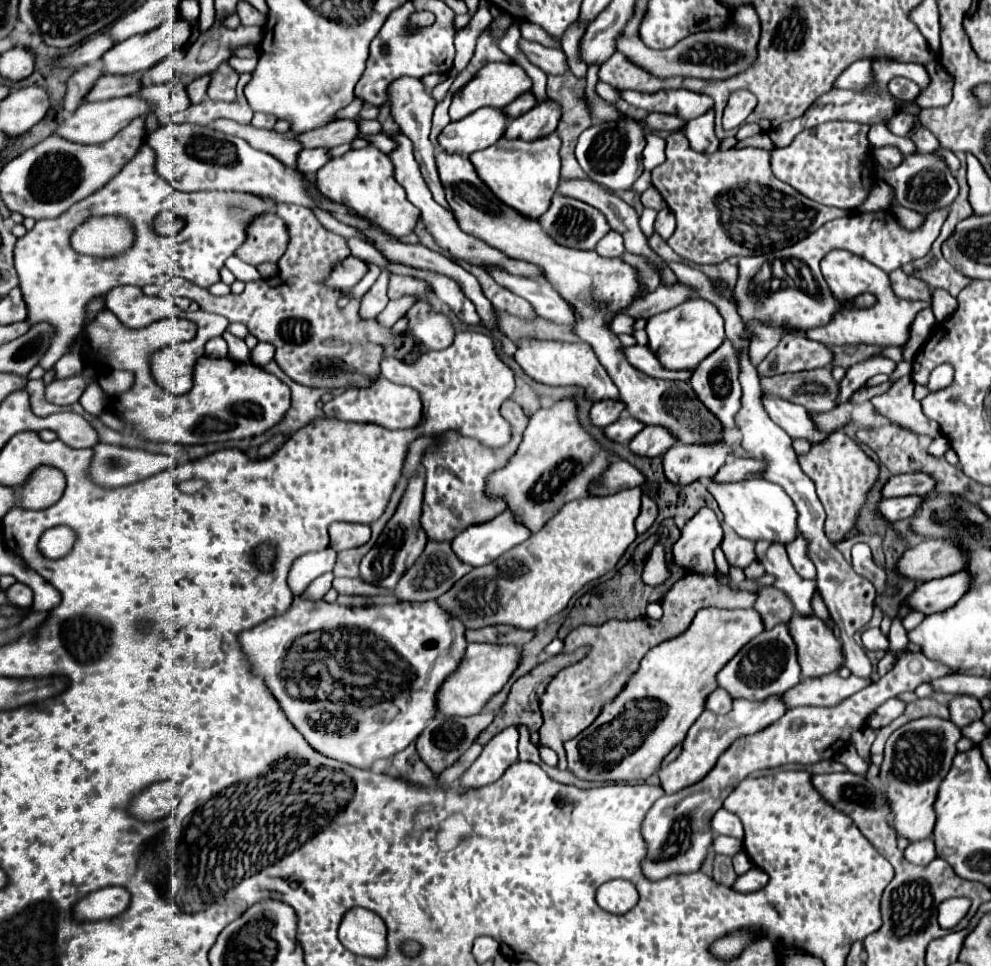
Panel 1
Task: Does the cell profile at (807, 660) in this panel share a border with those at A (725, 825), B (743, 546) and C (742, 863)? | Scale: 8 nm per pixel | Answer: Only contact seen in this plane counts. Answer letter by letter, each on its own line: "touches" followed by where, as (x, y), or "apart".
A: apart
B: apart
C: apart

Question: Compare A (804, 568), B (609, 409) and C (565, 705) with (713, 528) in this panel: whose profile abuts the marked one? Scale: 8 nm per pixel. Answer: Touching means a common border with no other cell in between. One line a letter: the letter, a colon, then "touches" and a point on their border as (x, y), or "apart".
A: apart
B: apart
C: touches (699, 573)

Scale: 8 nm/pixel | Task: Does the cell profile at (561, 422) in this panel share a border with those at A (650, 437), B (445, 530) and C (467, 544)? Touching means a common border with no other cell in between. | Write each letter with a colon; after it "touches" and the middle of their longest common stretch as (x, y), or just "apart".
A: apart
B: touches (501, 466)
C: touches (519, 520)

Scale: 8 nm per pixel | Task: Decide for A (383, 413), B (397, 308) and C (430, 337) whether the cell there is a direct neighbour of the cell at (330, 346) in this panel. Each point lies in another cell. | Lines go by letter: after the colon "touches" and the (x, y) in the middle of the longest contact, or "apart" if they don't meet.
A: touches (359, 386)
B: touches (381, 324)
C: touches (417, 339)

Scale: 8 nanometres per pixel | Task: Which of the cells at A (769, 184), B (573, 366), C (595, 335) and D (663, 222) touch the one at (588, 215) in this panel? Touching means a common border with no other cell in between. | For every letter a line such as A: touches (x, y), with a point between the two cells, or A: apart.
A: apart
B: apart
C: touches (558, 243)
D: apart

